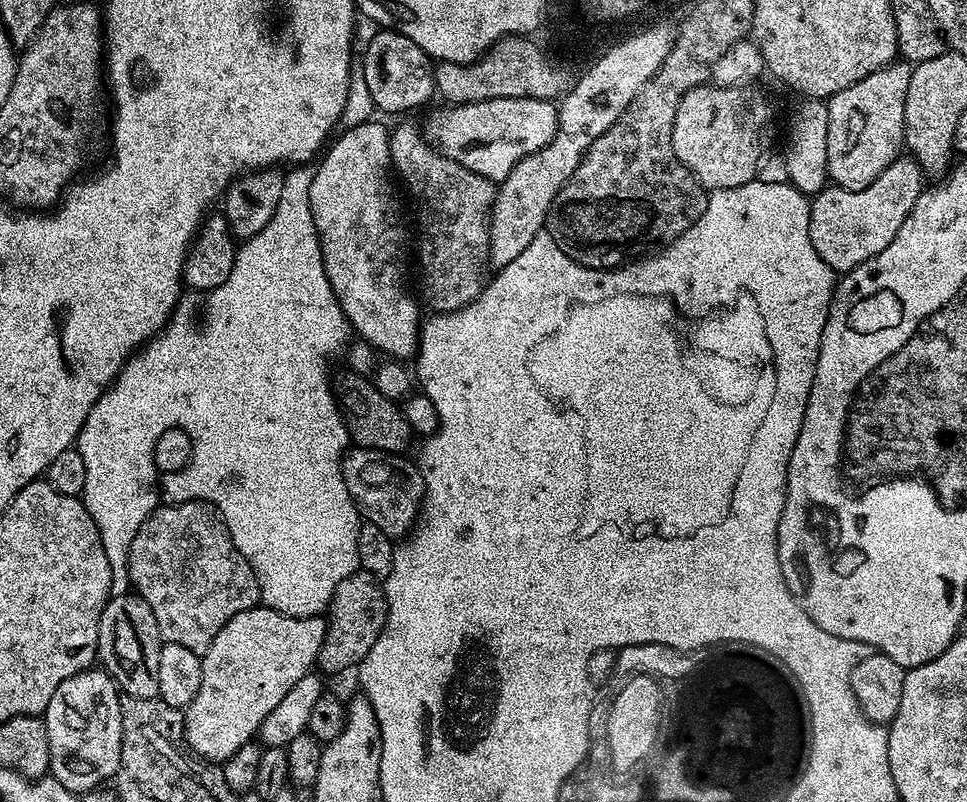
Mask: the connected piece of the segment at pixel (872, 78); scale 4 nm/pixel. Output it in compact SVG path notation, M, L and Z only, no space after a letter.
M893 62L854 82L854 86L846 86L827 101L826 162L828 179L835 187L866 190L901 155L905 147L906 90L910 90L912 70L911 63Z

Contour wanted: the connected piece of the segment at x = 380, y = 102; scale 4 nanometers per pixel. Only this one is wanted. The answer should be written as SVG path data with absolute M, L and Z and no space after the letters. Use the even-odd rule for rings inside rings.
M376 30L364 48L364 88L373 100L371 103L384 112L408 112L411 108L420 108L436 92L434 61L414 46L406 34Z

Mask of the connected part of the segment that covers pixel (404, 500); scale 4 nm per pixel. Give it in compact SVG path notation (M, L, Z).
M353 447L344 453L342 478L361 517L378 526L382 534L404 538L411 533L426 500L426 476L407 460L407 455L379 452L373 448Z

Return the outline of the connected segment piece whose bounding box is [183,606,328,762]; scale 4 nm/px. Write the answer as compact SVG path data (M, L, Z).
M257 606L250 610L242 610L242 614L234 614L222 630L210 642L210 646L202 654L201 686L184 713L184 744L192 747L201 761L217 760L223 762L242 750L242 746L253 743L259 733L262 722L282 698L286 698L290 686L298 682L298 678L309 675L319 661L324 635L328 629L325 617L291 617L273 608Z

